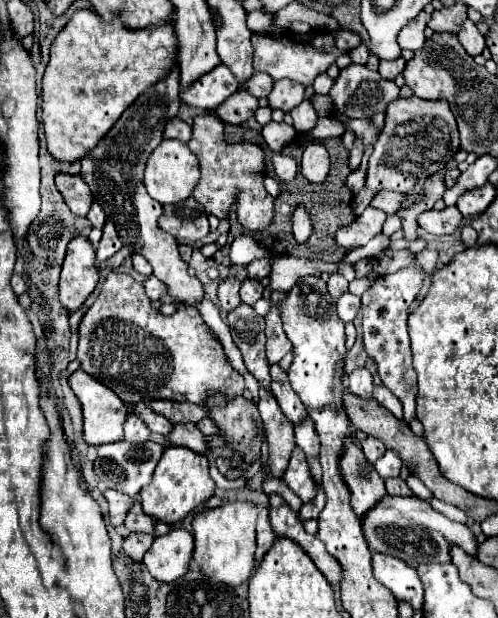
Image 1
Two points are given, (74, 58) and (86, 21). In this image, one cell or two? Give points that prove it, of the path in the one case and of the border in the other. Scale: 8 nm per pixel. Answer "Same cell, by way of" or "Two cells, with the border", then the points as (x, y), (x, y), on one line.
Same cell, by way of (77, 36)

